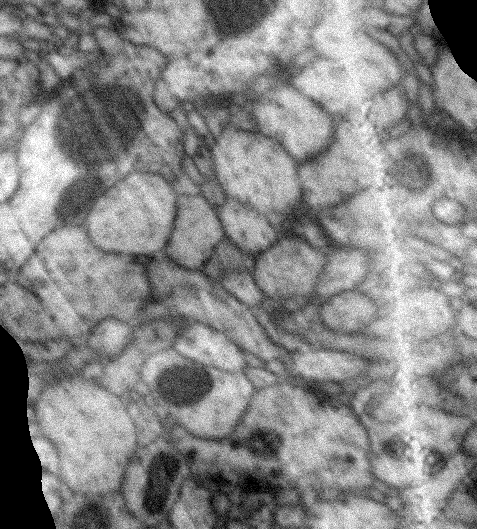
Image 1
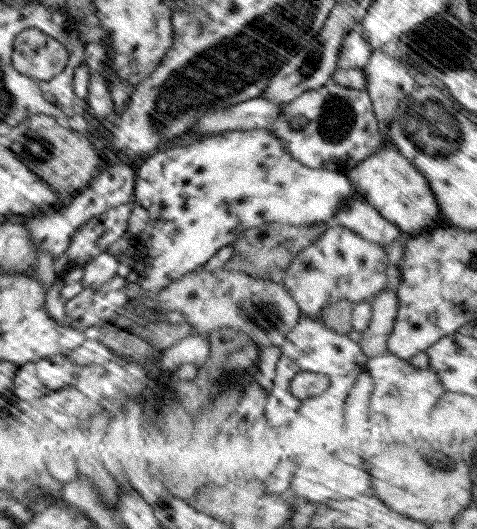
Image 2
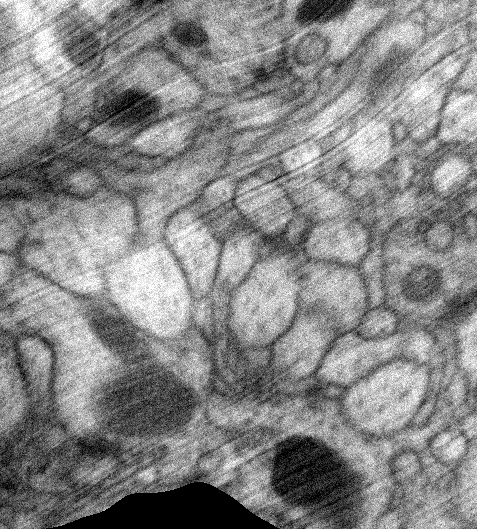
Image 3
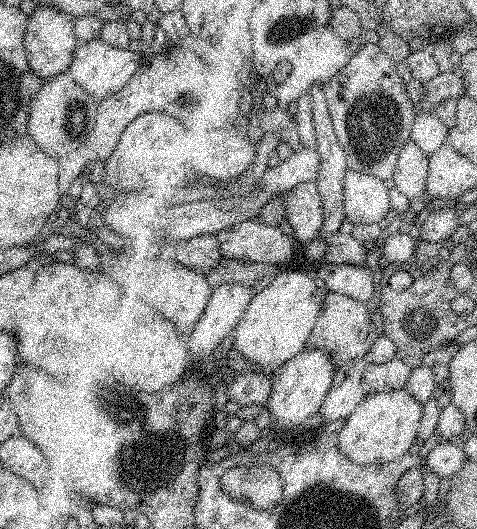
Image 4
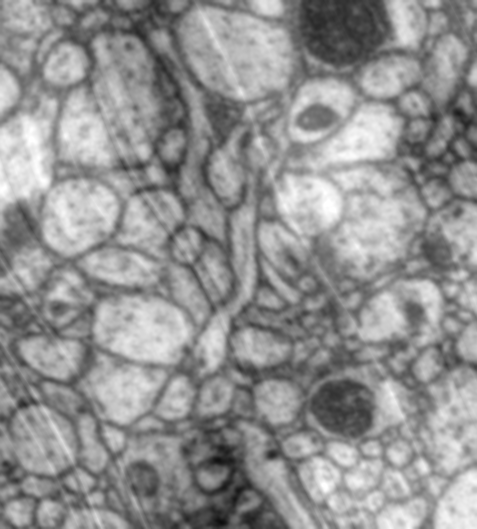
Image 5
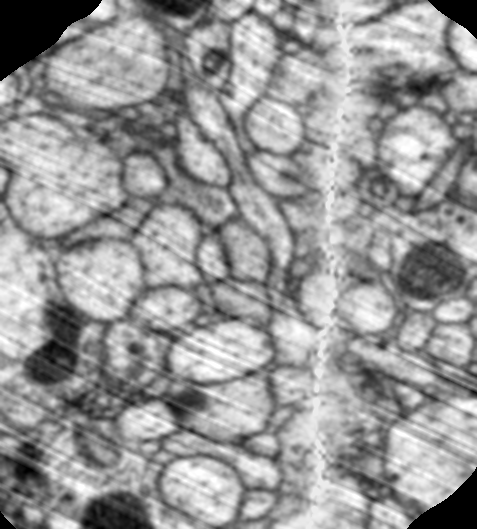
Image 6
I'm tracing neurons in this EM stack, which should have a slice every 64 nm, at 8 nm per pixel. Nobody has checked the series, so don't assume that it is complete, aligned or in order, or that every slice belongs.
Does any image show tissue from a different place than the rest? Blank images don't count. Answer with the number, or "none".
2

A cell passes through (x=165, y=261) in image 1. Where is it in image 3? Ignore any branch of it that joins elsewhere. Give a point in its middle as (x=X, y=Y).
(x=158, y=190)

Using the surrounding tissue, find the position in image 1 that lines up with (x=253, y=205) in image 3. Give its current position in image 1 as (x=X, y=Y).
(x=273, y=271)

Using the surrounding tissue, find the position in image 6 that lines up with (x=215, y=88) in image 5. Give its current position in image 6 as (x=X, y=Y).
(x=130, y=99)

